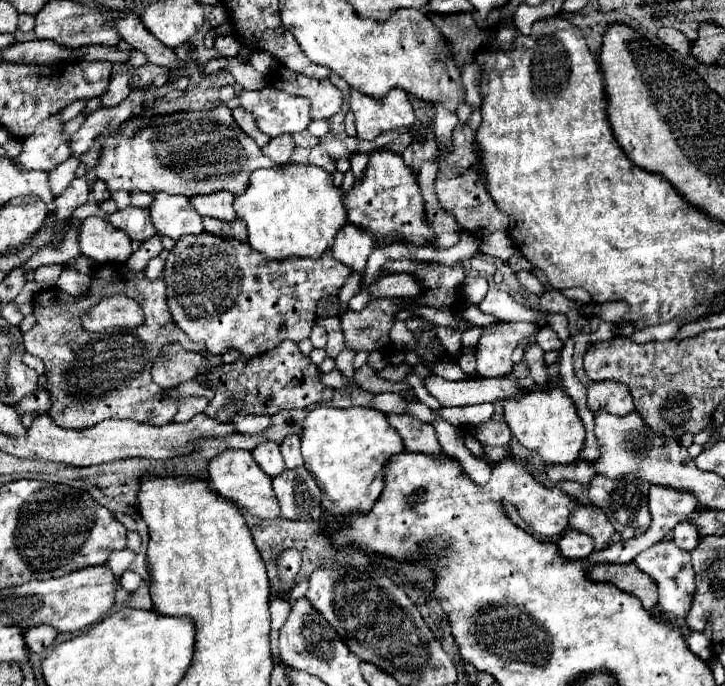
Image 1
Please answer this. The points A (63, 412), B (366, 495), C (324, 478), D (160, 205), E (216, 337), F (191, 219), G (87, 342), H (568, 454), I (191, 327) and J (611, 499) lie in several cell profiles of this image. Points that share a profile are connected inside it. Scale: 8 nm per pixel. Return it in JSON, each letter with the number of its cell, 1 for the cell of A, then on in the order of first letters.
{"A":1,"B":2,"C":2,"D":3,"E":4,"F":3,"G":1,"H":5,"I":4,"J":6}

